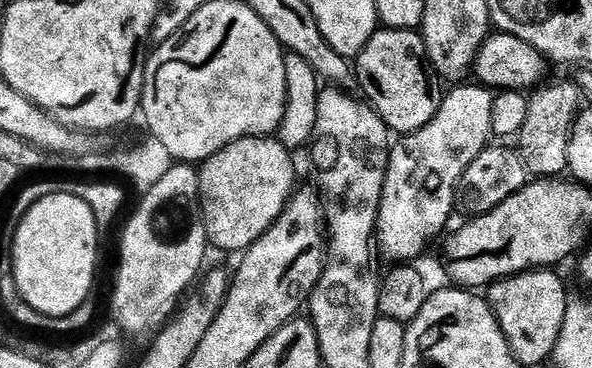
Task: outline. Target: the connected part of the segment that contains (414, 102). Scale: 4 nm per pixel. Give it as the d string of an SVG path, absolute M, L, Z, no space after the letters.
M410 28L376 30L354 57L353 76L367 95L364 96L366 103L375 109L392 133L414 134L418 128L425 127L439 109L439 100L431 85L433 72L427 59L427 47L418 31Z

